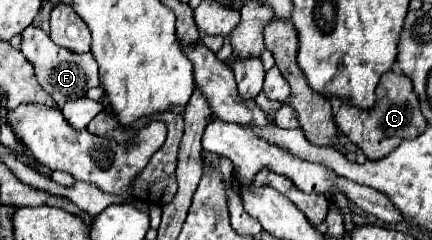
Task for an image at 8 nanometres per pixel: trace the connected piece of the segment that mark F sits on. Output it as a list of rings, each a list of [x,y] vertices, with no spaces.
[[[29,26],[27,30],[23,30],[23,34],[21,34],[21,52],[33,64],[39,84],[43,86],[43,90],[47,90],[47,94],[57,102],[59,108],[65,106],[65,102],[69,102],[69,100],[85,98],[87,90],[99,86],[99,82],[101,82],[99,72],[97,72],[97,62],[95,62],[91,52],[75,54],[75,52],[63,48],[63,46],[57,46],[49,38],[49,34],[45,34],[37,26]]]

